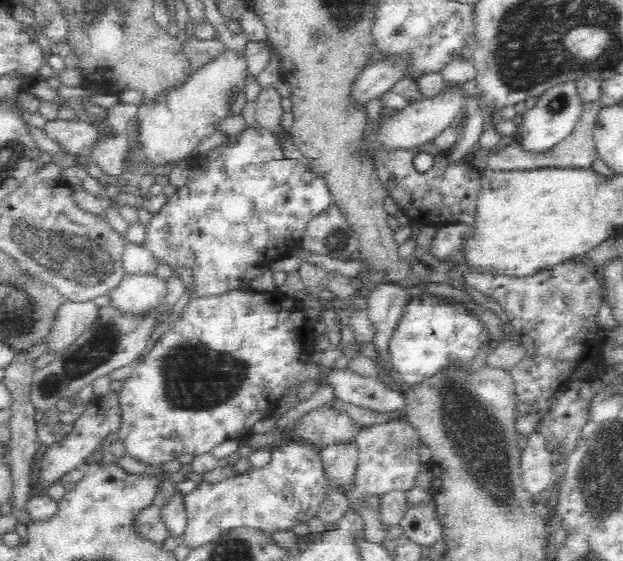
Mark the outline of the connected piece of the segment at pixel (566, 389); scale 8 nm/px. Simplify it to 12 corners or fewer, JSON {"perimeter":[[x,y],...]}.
{"perimeter":[[461,270],[534,352],[509,370],[516,420],[554,463],[579,446],[605,367],[599,274]]}

